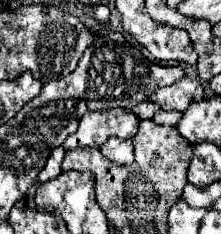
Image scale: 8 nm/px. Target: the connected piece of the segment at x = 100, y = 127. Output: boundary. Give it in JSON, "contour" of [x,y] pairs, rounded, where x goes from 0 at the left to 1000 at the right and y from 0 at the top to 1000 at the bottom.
{"contour":[[[566,466],[493,474],[412,474],[385,483],[357,517],[357,551],[312,577],[285,611],[294,637],[448,632],[493,585],[593,594],[620,568],[629,509],[611,483]]]}

